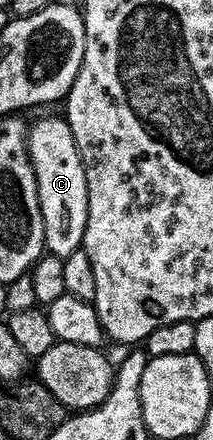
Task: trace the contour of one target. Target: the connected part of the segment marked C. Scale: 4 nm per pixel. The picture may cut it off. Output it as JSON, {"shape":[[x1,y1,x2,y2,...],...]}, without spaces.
{"shape":[[66,117,39,118,30,123,27,151,37,180,38,203,41,204,44,249,61,259,82,247,88,222,88,182,73,132]]}

